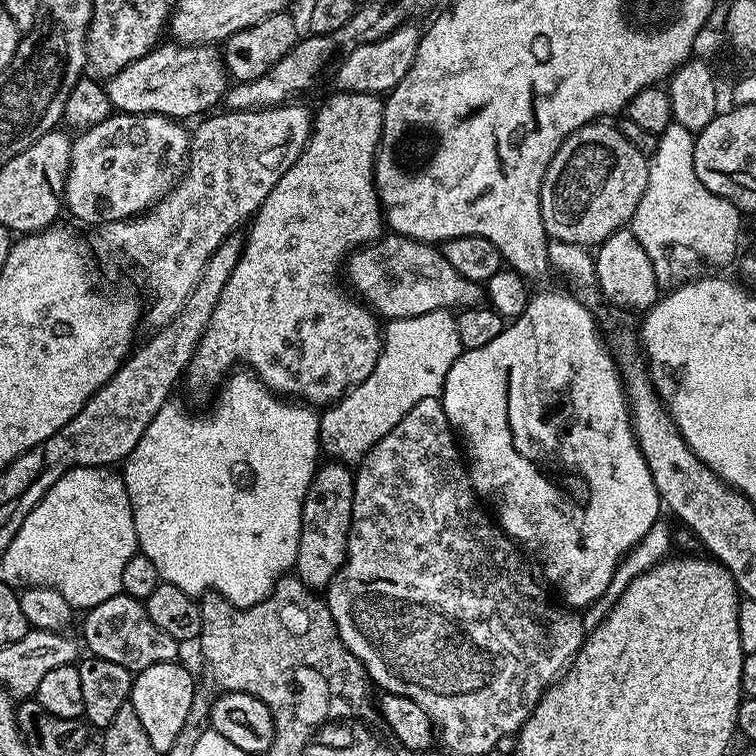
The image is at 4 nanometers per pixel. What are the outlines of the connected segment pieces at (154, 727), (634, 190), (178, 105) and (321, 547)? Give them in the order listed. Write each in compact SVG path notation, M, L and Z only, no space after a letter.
M180 662L150 666L135 673L130 703L134 706L134 714L138 714L138 718L142 721L142 727L150 737L154 750L167 754L174 747L174 738L182 734L186 714L190 714L197 693L198 687L192 681L191 674L180 665Z
M608 122L584 124L560 143L540 187L540 217L552 240L597 246L625 227L646 190L649 157Z
M164 42L142 58L130 62L130 66L118 70L118 74L107 77L104 89L117 113L142 116L153 112L184 122L187 116L199 117L211 111L212 106L218 106L229 84L229 75L222 67L221 55L215 47L199 44L177 46Z
M343 462L321 463L302 502L302 530L298 538L298 558L294 569L302 583L313 590L327 589L346 558L346 546L354 506L354 472Z

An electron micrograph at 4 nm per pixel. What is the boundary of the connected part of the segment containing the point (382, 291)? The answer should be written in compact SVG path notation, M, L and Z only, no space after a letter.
M381 235L372 243L351 253L346 260L346 272L347 268L347 287L377 317L385 321L414 318L418 314L430 314L430 310L439 308L475 308L482 300L481 285L470 282L470 278L462 278L462 274L458 274L458 270L454 270L454 266L446 262L443 251L437 245L424 244L421 240L412 240L408 236Z

